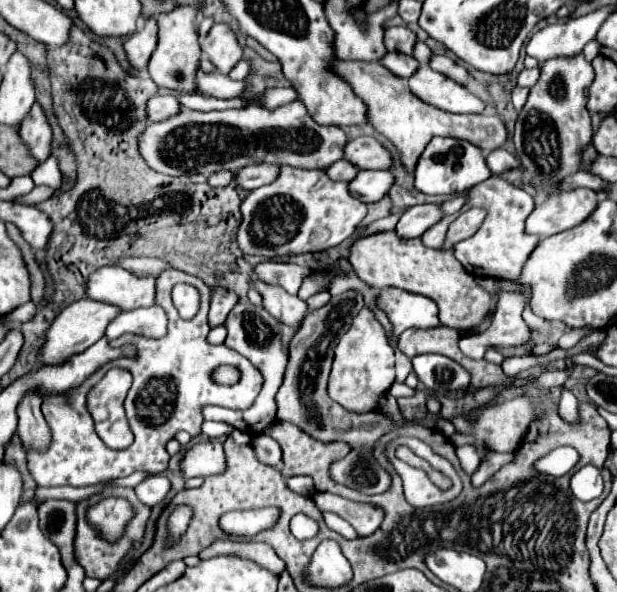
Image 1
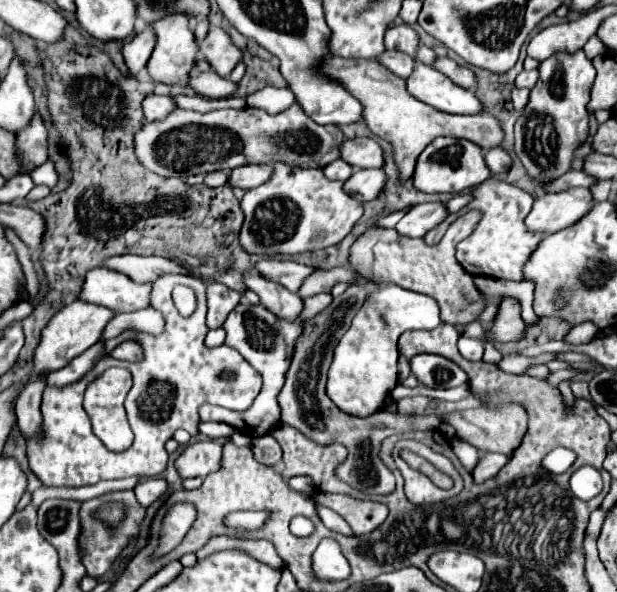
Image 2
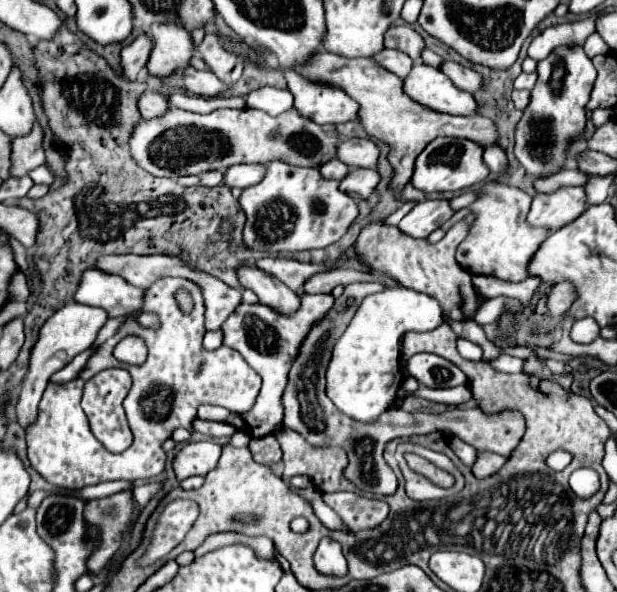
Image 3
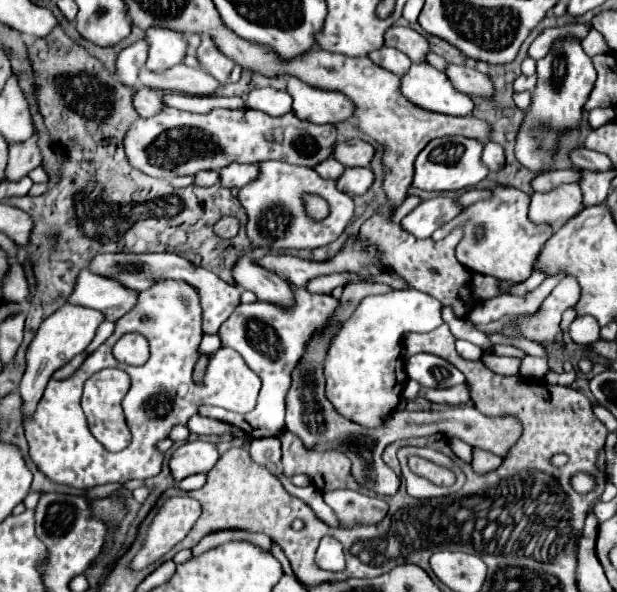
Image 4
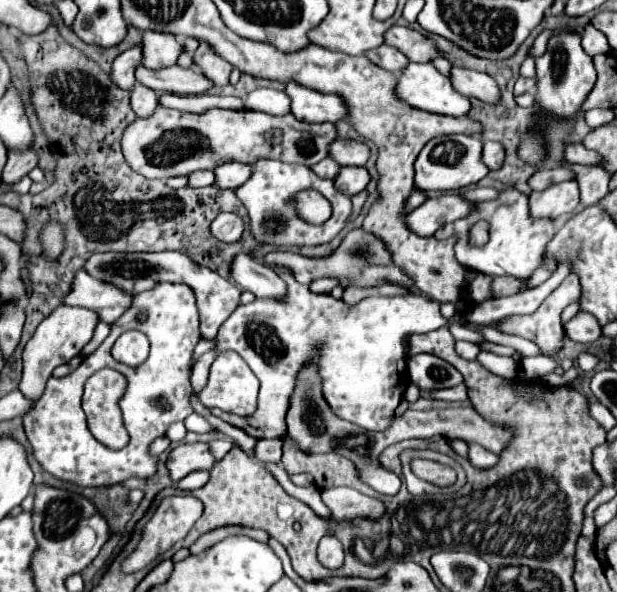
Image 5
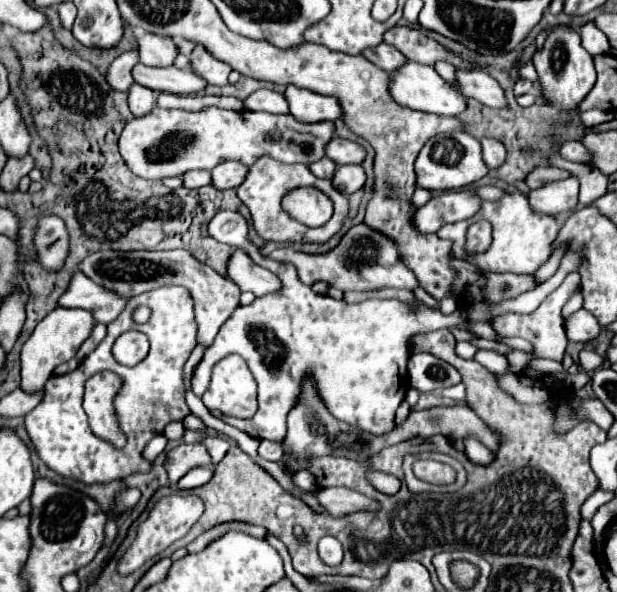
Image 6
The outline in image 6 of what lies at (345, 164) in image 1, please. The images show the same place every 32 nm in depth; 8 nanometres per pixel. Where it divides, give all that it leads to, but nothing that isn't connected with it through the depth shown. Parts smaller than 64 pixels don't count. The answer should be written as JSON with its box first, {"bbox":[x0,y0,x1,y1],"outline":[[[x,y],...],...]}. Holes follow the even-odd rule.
{"bbox":[308,158,336,178],"outline":[[[324,158],[324,160],[318,160],[316,164],[310,164],[308,168],[318,178],[332,178],[334,176],[334,170],[336,170],[336,162],[332,162],[330,158]]]}

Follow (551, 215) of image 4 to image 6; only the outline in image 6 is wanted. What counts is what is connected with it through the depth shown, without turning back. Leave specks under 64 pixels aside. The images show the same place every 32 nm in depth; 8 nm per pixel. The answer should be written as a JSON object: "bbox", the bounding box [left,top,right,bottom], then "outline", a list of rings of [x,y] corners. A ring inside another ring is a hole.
{"bbox":[528,176,578,216],"outline":[[[570,176],[568,180],[546,184],[544,188],[532,190],[528,198],[534,214],[558,216],[562,212],[574,212],[578,206],[578,178]]]}

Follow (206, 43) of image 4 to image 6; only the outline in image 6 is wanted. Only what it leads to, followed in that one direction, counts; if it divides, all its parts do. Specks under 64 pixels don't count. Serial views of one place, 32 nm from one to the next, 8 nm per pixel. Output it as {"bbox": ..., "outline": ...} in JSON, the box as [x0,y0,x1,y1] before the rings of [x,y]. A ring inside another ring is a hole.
{"bbox":[190,44,232,86],"outline":[[[202,44],[194,48],[190,60],[192,60],[192,68],[196,72],[200,72],[200,76],[204,76],[204,80],[208,80],[208,84],[212,84],[212,86],[228,84],[228,74],[232,72],[232,68],[226,62],[216,60]]]}

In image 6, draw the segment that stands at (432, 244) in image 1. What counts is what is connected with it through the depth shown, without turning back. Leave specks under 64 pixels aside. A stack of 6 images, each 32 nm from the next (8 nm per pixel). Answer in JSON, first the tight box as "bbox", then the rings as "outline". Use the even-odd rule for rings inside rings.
{"bbox":[436,192,560,274],"outline":[[[506,192],[496,202],[482,202],[482,206],[476,212],[476,216],[472,216],[468,220],[454,222],[454,224],[446,224],[436,234],[438,234],[438,238],[450,238],[454,242],[456,256],[460,260],[474,262],[478,270],[534,274],[550,258],[550,252],[552,252],[550,244],[556,238],[558,230],[560,230],[560,226],[558,226],[558,222],[554,218],[550,218],[550,216],[536,216],[534,212],[530,212],[528,198],[524,194],[520,194],[520,192]],[[482,218],[492,224],[492,244],[490,244],[490,248],[486,252],[480,252],[476,256],[468,256],[466,250],[464,250],[464,234],[466,234],[470,224],[474,224],[474,222],[478,222]]]}

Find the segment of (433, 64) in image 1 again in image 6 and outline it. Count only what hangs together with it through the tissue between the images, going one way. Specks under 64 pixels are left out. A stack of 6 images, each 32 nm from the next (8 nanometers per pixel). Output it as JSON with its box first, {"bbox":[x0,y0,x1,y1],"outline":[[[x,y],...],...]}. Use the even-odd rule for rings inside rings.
{"bbox":[456,70,506,108],"outline":[[[456,70],[456,88],[466,98],[476,98],[490,108],[504,108],[506,98],[500,84],[480,70]]]}

